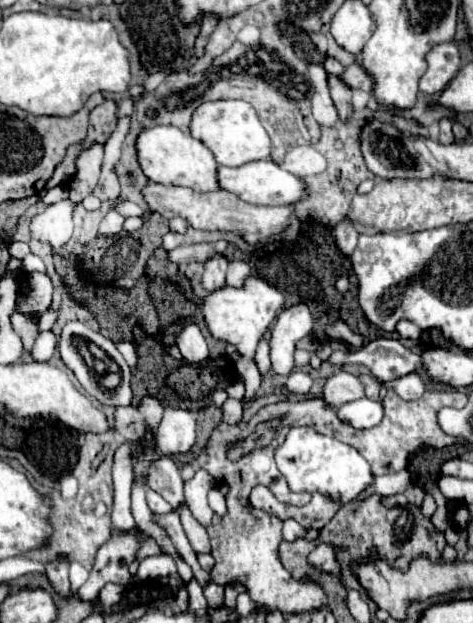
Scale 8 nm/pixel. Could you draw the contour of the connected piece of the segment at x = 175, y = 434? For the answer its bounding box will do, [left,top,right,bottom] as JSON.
[155,407,197,457]

